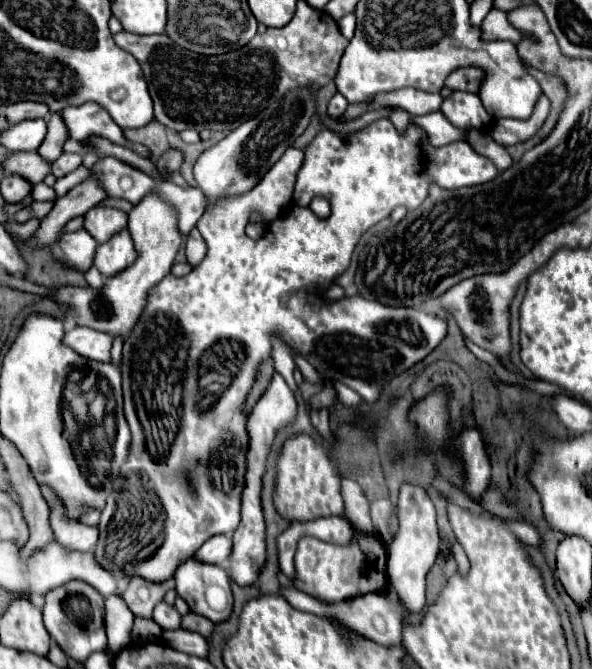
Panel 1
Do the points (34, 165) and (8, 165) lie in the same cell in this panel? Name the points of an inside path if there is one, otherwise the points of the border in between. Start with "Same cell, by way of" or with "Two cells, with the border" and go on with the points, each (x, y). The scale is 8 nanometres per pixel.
Same cell, by way of (31, 168)

